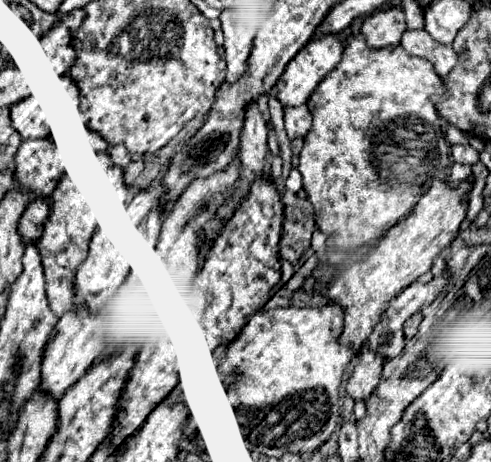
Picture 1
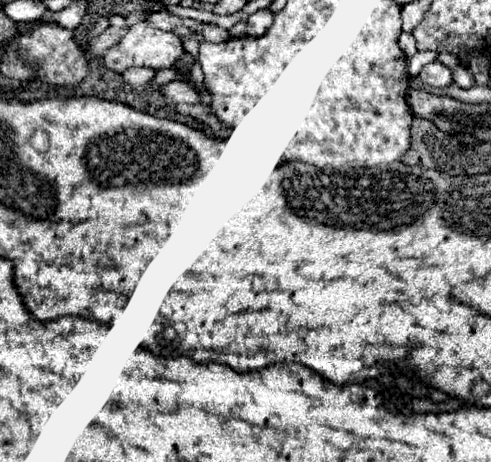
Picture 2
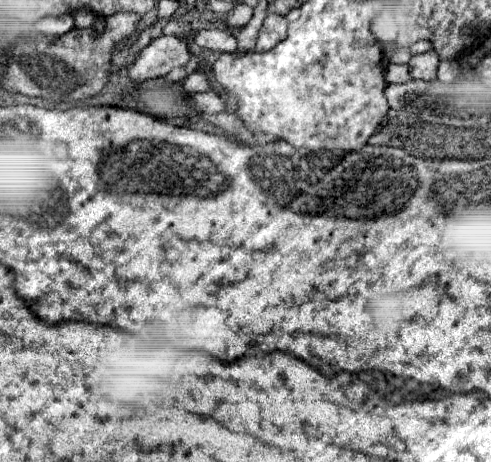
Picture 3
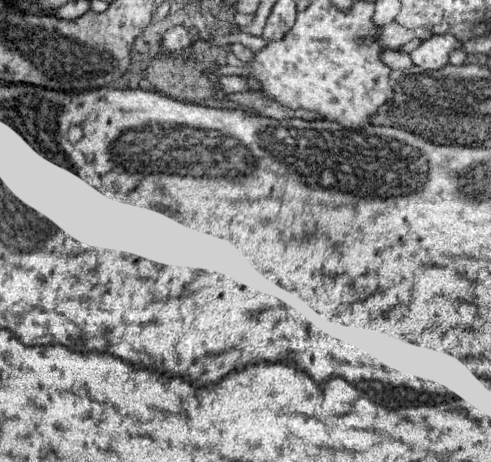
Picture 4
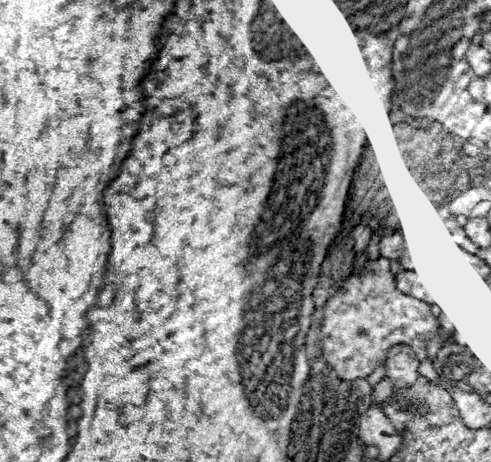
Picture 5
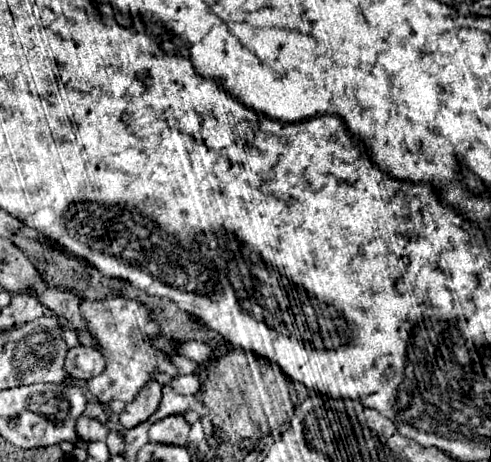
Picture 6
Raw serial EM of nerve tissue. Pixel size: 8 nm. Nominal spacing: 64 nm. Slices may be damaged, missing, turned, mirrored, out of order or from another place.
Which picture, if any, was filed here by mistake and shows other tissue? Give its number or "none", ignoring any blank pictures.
1

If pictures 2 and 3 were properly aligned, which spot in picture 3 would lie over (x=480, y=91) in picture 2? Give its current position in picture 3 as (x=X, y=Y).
(x=462, y=79)

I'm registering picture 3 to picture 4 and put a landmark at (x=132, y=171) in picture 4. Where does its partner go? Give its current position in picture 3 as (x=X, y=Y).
(x=119, y=191)

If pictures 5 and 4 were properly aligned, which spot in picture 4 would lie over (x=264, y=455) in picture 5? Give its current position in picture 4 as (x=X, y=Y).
(x=466, y=170)

